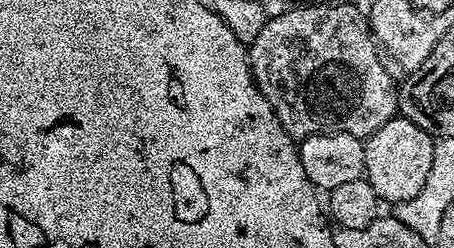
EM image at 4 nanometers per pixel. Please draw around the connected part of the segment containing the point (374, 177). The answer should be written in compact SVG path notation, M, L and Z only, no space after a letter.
M403 116L392 117L379 131L375 131L365 141L365 180L375 187L375 195L382 202L400 203L410 201L423 191L427 175L433 162L435 139L423 127L415 127L411 119Z

